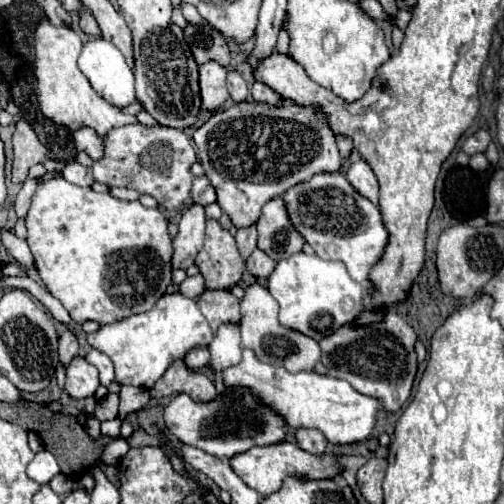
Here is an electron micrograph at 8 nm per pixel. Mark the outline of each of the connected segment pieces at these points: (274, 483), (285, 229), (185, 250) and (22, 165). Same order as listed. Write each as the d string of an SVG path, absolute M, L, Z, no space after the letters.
M285 441L275 443L275 445L267 445L267 447L251 447L245 453L233 455L229 459L229 465L243 479L245 485L259 491L259 495L263 495L263 497L269 493L275 493L281 487L283 479L289 475L303 477L303 479L307 479L307 477L309 479L331 479L341 473L341 467L337 465L335 455L329 455L329 453L325 453L323 457L311 455L311 453L303 451L301 447L297 447L297 443L285 443Z
M275 197L263 205L263 213L257 221L257 231L257 247L265 251L273 261L285 259L301 251L305 245L303 237L289 223L281 197Z
M195 203L191 205L181 221L179 221L179 233L173 239L173 267L187 269L193 265L197 253L203 247L203 235L205 235L205 207Z
M19 119L13 133L13 183L23 183L27 179L29 167L41 163L45 159L45 153L47 149L41 145L31 125Z

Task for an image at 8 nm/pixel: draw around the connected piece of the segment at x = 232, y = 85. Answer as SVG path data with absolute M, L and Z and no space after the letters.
M229 71L229 75L227 75L227 89L229 89L229 95L231 95L231 99L235 103L245 101L245 97L249 95L247 83L243 81L243 77L237 71Z

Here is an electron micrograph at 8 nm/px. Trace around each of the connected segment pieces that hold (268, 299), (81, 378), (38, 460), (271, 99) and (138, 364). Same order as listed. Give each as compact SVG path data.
M261 285L247 287L247 293L241 301L241 321L239 321L241 337L243 337L241 347L253 349L261 361L285 367L291 373L313 369L315 363L321 359L319 343L315 339L309 339L307 335L281 327L281 323L277 321L277 311L279 311L277 301L269 295L269 291L265 287L261 287Z
M75 357L67 367L65 393L71 399L83 399L83 397L91 397L97 387L99 387L97 369L91 363L87 363L83 357Z
M43 449L43 451L39 451L37 455L35 455L35 459L27 465L27 475L33 479L33 481L37 481L39 485L41 483L49 483L55 475L59 475L61 471L59 471L59 463L57 463L57 459L47 451L47 449Z
M255 81L255 83L253 83L251 95L253 95L253 99L259 101L259 103L269 103L269 105L277 105L277 107L283 105L283 97L277 95L269 85L265 85L265 83L261 83L261 81Z
M181 293L163 295L157 305L145 313L131 315L121 323L101 325L99 331L87 335L87 343L101 353L109 355L115 365L115 381L119 385L133 385L151 389L167 371L167 367L185 357L193 347L207 345L211 341L211 327L199 311L195 299Z

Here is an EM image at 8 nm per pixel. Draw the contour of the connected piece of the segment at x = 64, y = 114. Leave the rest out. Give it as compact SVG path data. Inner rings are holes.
M43 19L35 27L35 77L37 79L37 99L43 115L57 125L65 125L75 131L81 125L93 127L101 137L111 127L121 127L127 123L137 123L135 115L125 115L117 107L109 105L89 83L89 79L77 67L83 41L79 33L71 27L57 27L49 19Z

